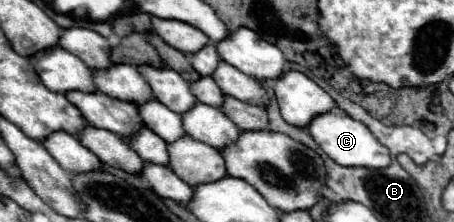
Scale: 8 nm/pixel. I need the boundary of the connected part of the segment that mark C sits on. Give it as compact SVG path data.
M324 113L318 115L310 125L308 125L310 135L316 139L316 143L322 147L322 151L332 157L338 165L344 167L366 167L366 169L386 169L392 163L390 151L372 135L372 131L360 123L348 117L346 113Z

